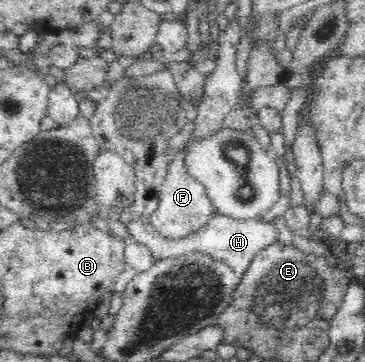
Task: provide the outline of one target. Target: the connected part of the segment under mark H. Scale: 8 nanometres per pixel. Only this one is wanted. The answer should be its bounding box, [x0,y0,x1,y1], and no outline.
[126,213,281,281]

